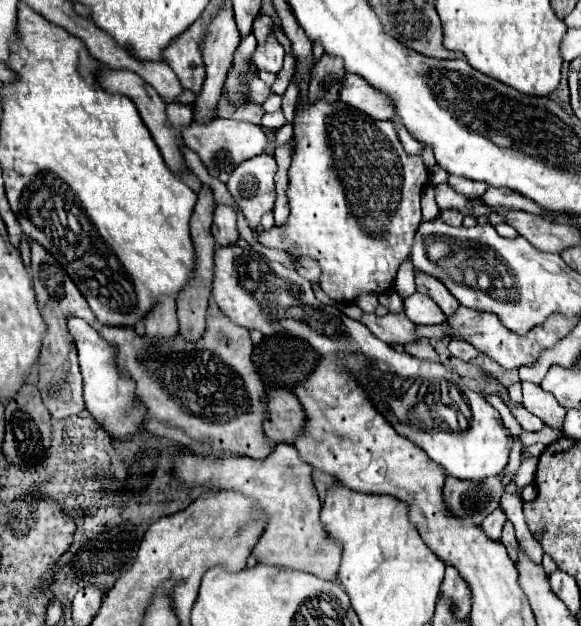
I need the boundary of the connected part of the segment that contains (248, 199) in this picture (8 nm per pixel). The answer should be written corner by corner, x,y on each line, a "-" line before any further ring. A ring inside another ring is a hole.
258,154
234,168
228,180
228,190
244,212
252,230
260,228
262,214
274,208
274,174
276,160
272,154

